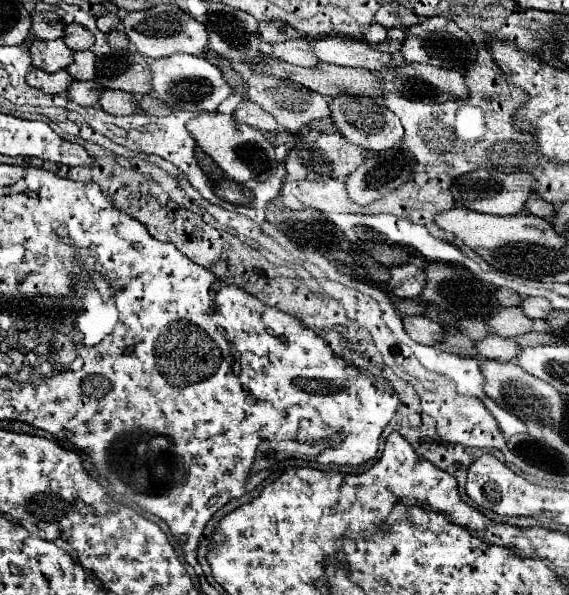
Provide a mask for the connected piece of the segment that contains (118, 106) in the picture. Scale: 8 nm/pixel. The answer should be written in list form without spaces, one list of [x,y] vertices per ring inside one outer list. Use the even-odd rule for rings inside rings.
[[[105,90],[99,96],[99,106],[109,114],[133,114],[137,110],[137,98],[123,90]]]

